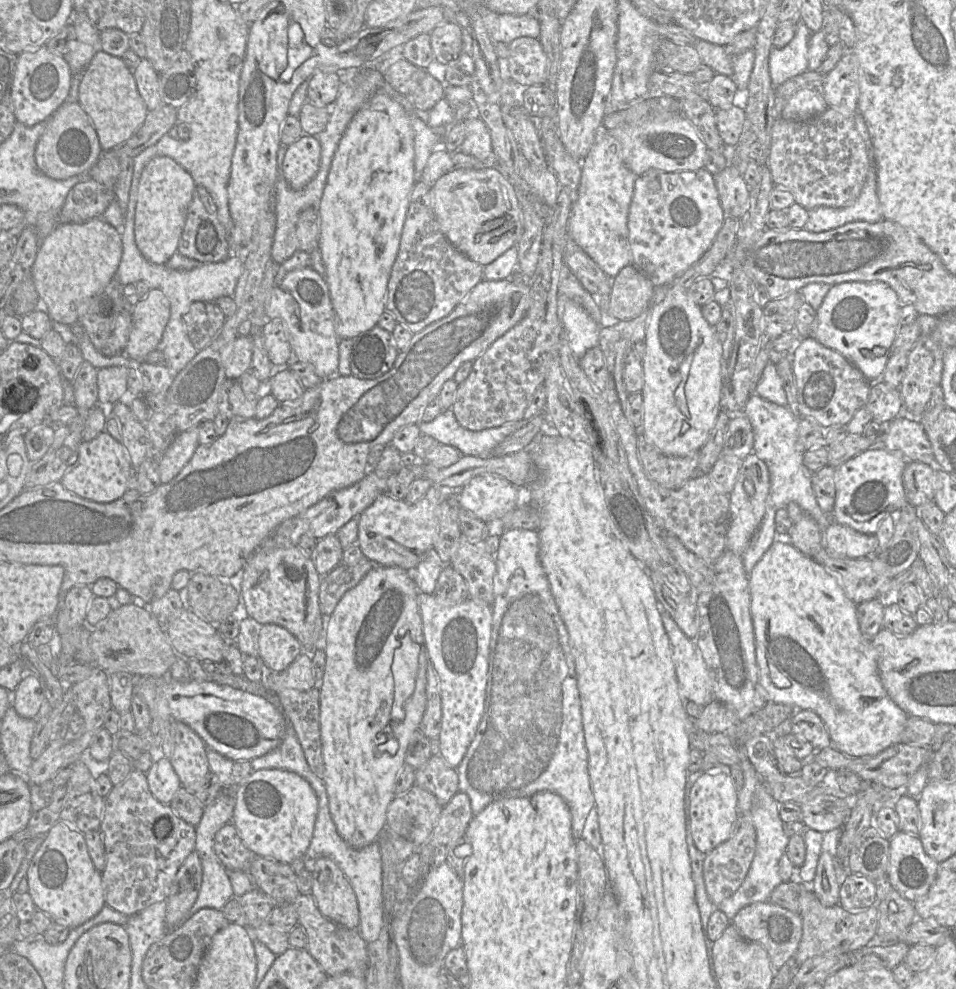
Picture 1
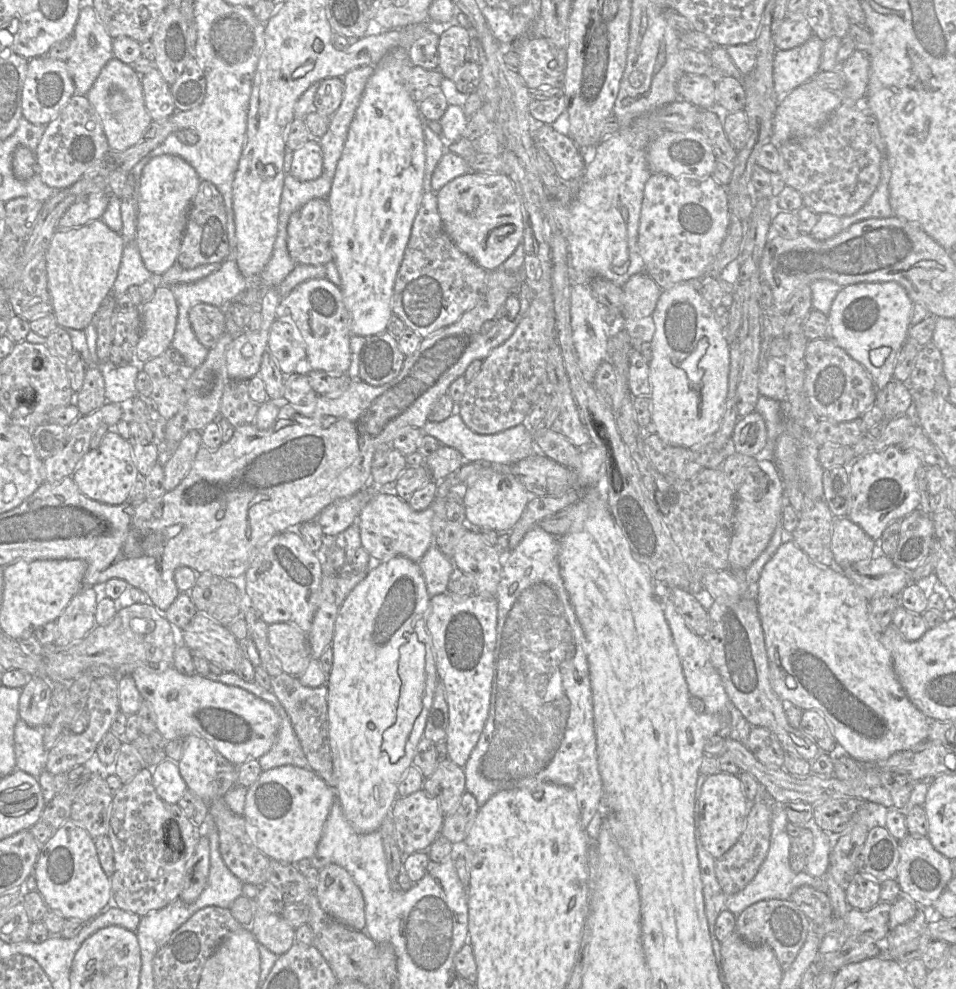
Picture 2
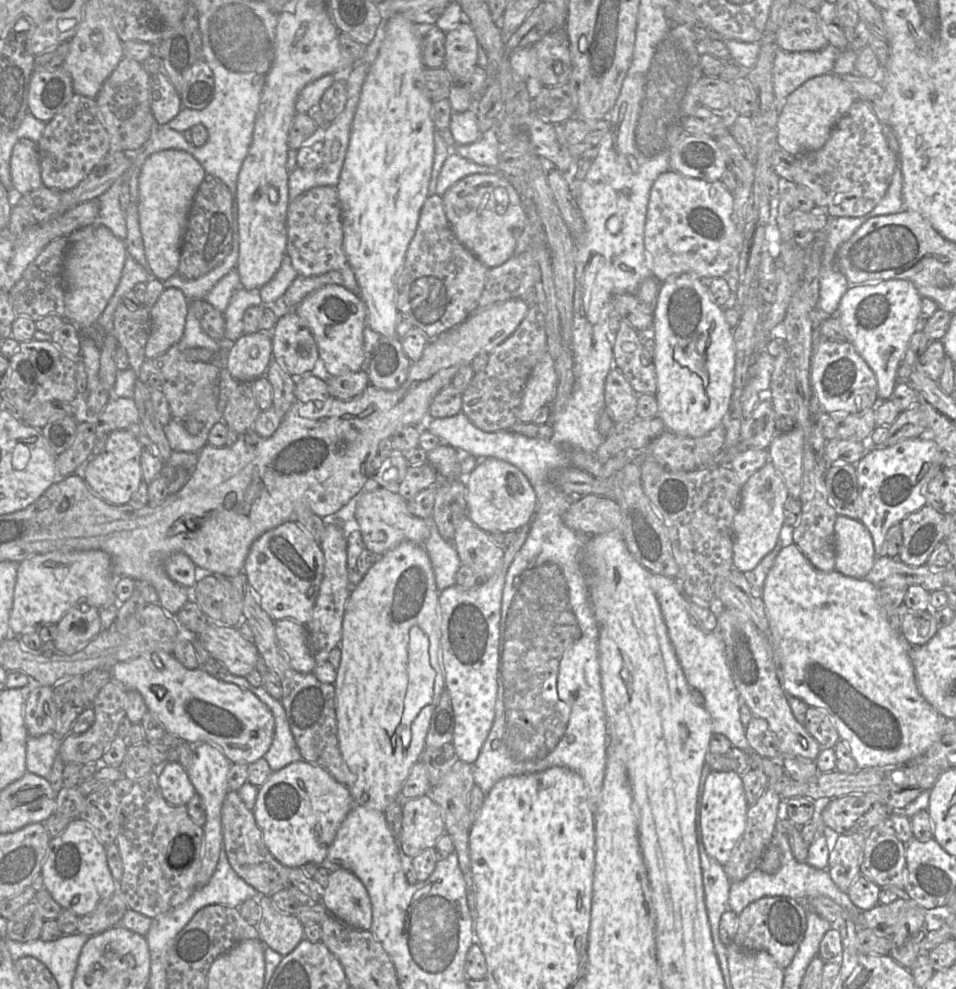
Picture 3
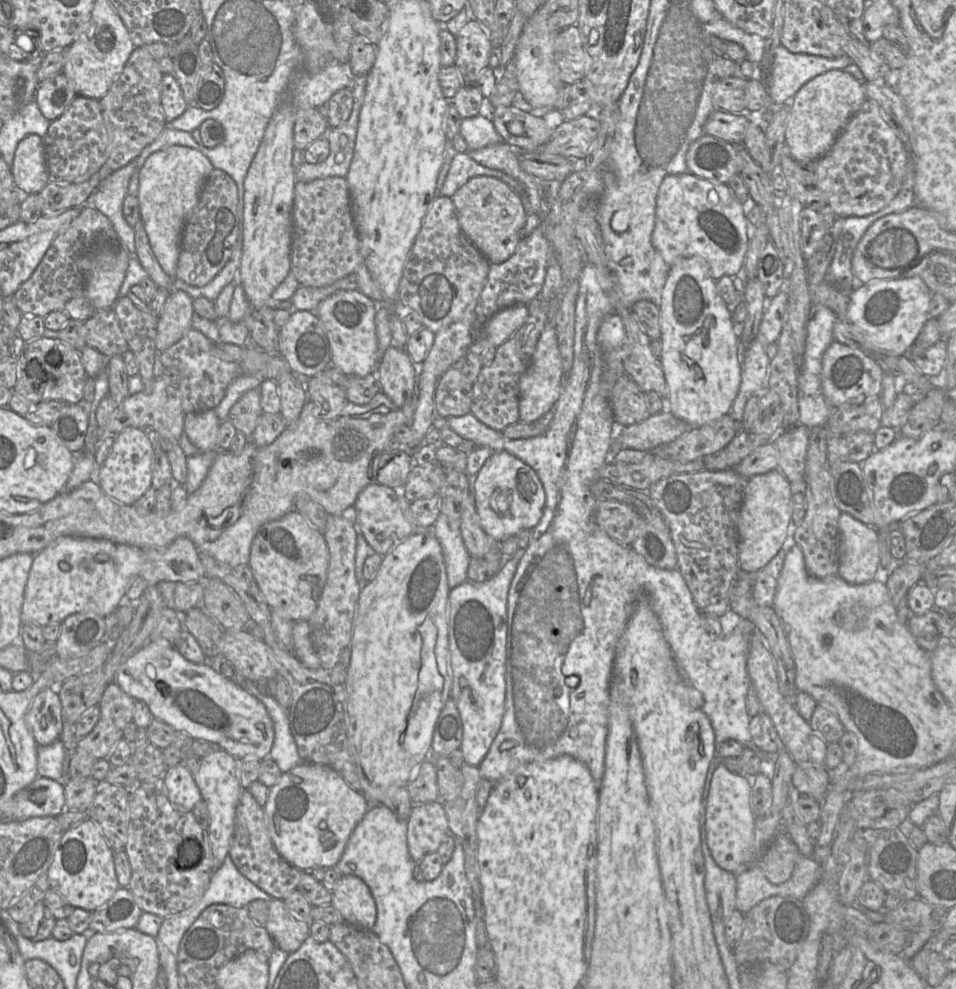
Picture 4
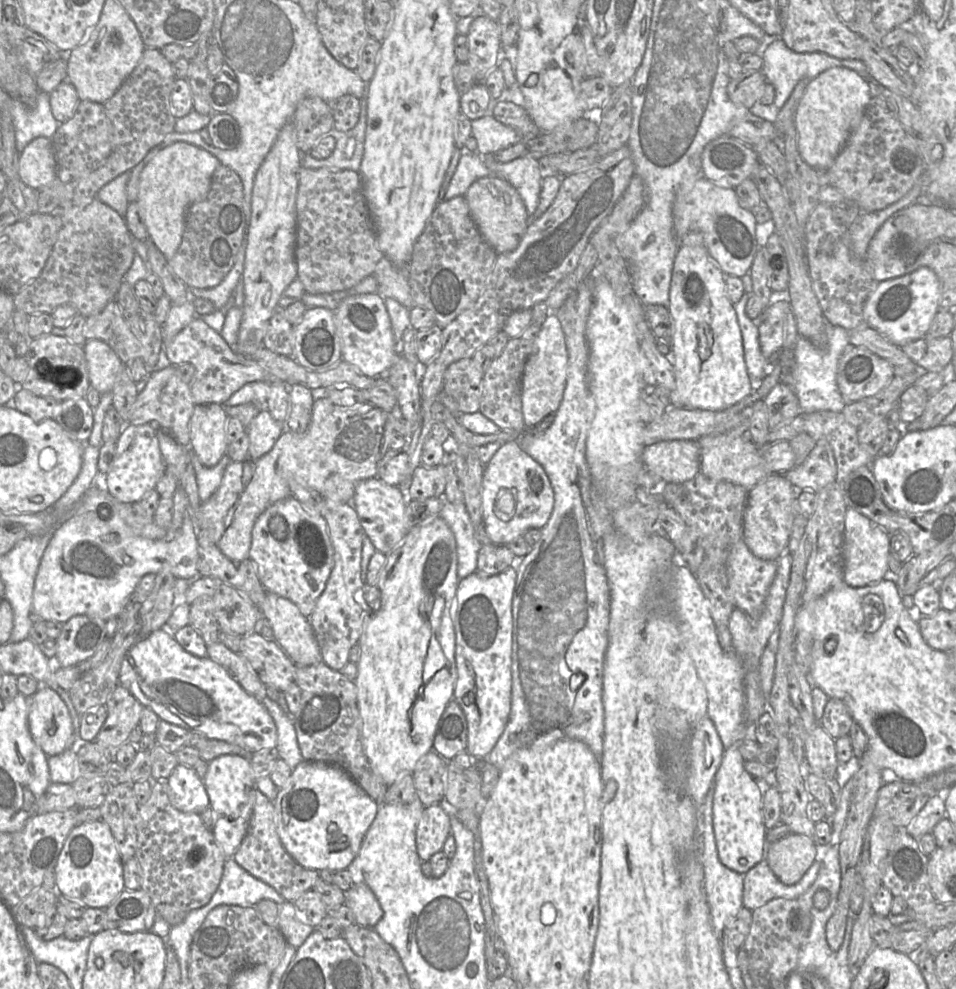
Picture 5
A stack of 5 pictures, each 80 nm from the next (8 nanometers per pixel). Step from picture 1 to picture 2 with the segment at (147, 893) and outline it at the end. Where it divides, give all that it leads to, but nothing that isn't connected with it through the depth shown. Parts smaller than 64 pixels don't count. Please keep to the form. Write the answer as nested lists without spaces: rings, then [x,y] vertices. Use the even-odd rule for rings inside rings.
[[[143,768],[114,793],[107,835],[115,864],[114,873],[110,877],[111,904],[141,917],[179,899],[185,865],[201,838],[201,828],[192,823],[177,804],[167,804],[159,798],[153,786],[151,769]]]

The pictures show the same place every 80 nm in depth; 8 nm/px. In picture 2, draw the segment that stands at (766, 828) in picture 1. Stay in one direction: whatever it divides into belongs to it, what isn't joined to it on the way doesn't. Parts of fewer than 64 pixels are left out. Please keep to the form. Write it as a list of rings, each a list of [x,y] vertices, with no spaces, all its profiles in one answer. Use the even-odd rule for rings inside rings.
[[[771,801],[771,835],[770,846],[767,855],[759,867],[753,879],[739,892],[727,896],[725,910],[730,911],[736,918],[750,905],[763,900],[782,899],[789,900],[794,890],[801,886],[810,886],[815,889],[824,890],[824,878],[814,877],[805,871],[794,872],[790,868],[789,853],[791,839],[787,835],[785,827],[788,822],[784,810],[784,804]]]

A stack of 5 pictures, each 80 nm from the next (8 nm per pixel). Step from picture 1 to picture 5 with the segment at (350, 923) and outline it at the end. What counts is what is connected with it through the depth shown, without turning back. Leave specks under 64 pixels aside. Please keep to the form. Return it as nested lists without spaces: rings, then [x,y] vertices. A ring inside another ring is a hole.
[[[353,884],[345,892],[345,903],[353,913],[358,926],[374,928],[383,916],[382,909],[367,885]]]

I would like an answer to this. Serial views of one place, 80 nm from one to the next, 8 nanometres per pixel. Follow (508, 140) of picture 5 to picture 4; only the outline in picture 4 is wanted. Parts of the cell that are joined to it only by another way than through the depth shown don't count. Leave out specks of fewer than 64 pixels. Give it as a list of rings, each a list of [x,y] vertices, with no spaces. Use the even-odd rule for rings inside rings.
[[[486,115],[462,118],[459,134],[470,150],[503,143],[503,138],[495,129],[492,119]]]

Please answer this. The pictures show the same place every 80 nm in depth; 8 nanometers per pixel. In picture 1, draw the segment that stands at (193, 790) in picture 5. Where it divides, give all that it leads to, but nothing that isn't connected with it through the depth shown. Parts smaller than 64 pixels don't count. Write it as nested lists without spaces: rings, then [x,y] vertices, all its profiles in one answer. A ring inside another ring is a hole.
[[[164,756],[156,757],[146,777],[152,795],[163,804],[169,805],[182,786],[170,760]]]

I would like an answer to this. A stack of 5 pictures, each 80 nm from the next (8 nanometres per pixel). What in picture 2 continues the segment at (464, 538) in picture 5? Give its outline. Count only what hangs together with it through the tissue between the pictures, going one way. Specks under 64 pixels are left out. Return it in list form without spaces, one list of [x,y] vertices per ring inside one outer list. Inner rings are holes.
[[[433,544],[417,563],[430,597],[447,592],[448,581],[454,569],[449,557]]]

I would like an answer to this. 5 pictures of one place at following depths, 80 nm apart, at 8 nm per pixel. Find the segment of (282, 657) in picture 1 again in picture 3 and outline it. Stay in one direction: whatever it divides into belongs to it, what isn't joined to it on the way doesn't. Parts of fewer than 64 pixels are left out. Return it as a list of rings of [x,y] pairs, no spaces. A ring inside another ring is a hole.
[[[283,619],[275,622],[275,634],[291,667],[300,673],[312,673],[316,661],[308,644],[308,630],[294,620]]]

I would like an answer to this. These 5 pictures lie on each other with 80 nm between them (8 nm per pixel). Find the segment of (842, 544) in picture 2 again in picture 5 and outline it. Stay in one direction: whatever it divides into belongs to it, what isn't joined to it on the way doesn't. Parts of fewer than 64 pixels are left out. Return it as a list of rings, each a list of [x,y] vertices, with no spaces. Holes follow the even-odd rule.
[[[847,508],[843,544],[843,581],[851,587],[862,587],[882,580],[889,569],[890,553],[890,534],[858,511]]]

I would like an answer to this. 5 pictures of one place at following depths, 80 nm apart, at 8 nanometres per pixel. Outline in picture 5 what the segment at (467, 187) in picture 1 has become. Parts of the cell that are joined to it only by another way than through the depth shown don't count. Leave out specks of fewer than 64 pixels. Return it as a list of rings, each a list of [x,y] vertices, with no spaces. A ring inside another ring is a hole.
[[[495,175],[483,177],[471,184],[464,198],[481,236],[497,254],[518,247],[529,225],[529,216],[521,196],[511,184]]]

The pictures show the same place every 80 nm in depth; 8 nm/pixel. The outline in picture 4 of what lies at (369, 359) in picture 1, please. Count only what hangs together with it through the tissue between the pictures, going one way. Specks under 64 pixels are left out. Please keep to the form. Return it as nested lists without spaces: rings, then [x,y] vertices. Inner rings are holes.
[[[394,345],[380,356],[374,373],[381,392],[397,407],[403,407],[416,393],[419,367],[413,363],[405,349]]]

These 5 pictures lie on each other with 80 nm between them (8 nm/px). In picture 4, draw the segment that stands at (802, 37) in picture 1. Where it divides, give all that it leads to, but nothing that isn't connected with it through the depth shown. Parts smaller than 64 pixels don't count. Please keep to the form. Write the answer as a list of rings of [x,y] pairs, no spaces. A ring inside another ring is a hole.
[[[780,44],[774,49],[766,79],[770,100],[779,109],[814,77],[829,70],[843,70],[852,62],[846,55],[828,58],[806,53],[792,53]]]

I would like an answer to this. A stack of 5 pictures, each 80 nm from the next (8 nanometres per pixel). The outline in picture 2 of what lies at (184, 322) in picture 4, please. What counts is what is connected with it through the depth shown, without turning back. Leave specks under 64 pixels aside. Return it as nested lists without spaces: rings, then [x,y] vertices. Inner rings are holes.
[[[157,287],[153,298],[136,308],[140,309],[142,316],[142,334],[137,344],[136,359],[146,362],[171,347],[178,306],[169,287]]]

